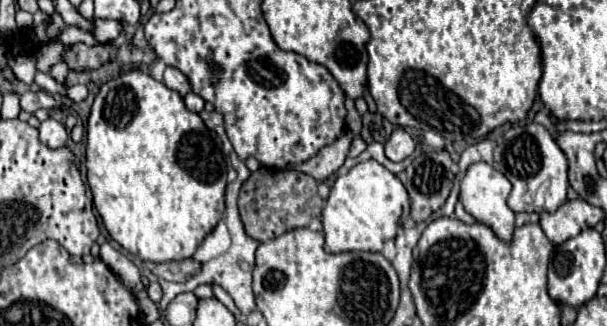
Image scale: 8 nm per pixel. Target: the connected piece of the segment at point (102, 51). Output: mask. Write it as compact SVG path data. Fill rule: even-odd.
M77 43L73 47L69 47L69 51L65 53L63 61L69 65L69 69L73 71L83 71L83 69L97 69L103 63L107 63L113 57L113 45L105 43L105 45L95 45L95 47L87 47L83 43Z

